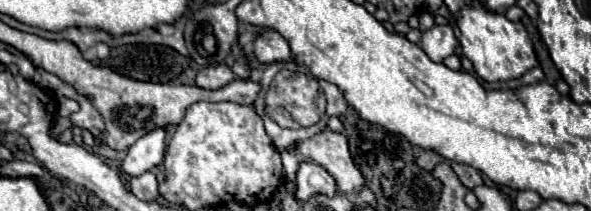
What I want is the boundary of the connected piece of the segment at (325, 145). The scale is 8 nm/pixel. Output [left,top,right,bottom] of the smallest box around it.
[295,130,367,194]

